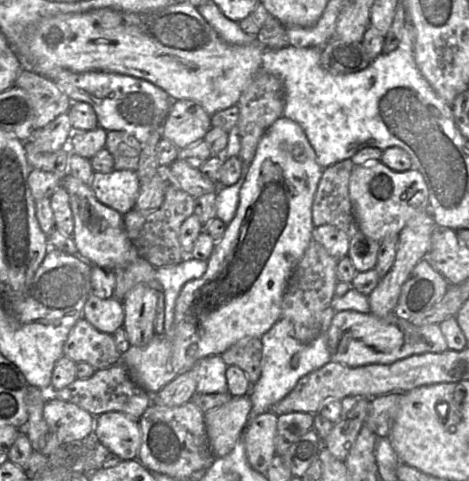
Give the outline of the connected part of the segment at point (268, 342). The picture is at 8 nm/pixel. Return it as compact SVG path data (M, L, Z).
M281 317L263 334L260 340L262 343L261 376L251 386L248 393L252 402L249 421L264 412L270 411L277 402L294 389L302 377L331 362L326 333L320 333L309 344L302 344L295 337L292 322L284 317Z

